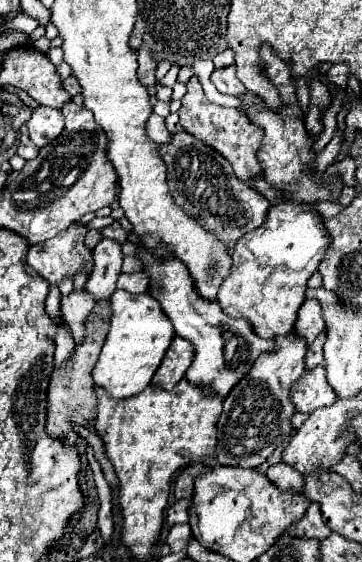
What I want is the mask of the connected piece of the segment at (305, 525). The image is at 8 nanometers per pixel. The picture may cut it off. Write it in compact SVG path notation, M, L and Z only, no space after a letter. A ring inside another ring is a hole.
M312 503L308 507L308 511L304 513L304 517L294 525L294 529L288 529L290 537L302 537L302 539L318 539L322 541L324 537L328 537L332 531L330 527L322 521L322 513L320 513L320 505Z

